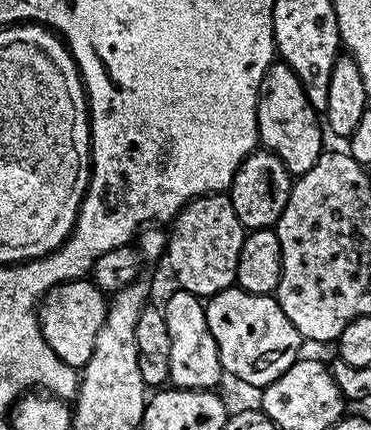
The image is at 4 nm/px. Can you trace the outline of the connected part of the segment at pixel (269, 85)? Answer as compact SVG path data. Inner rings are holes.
M270 63L257 96L257 134L260 146L279 156L290 176L305 175L307 169L311 169L311 165L315 165L315 161L321 156L323 144L320 130L322 131L318 112L307 101L305 86L299 81L299 77L295 77L286 63Z

